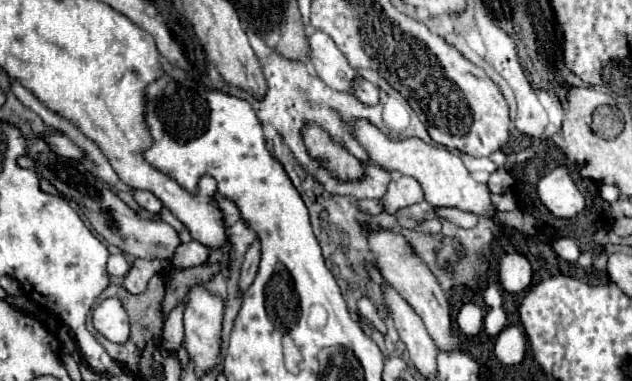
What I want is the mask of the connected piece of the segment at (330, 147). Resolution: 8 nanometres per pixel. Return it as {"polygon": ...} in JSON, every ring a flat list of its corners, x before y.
{"polygon":[[305,124,301,128,301,138,305,142,307,154,313,160,323,160,321,166,331,170,335,178,361,180,365,176,361,160,357,160,349,150,345,150,339,142,335,142,321,126]]}

